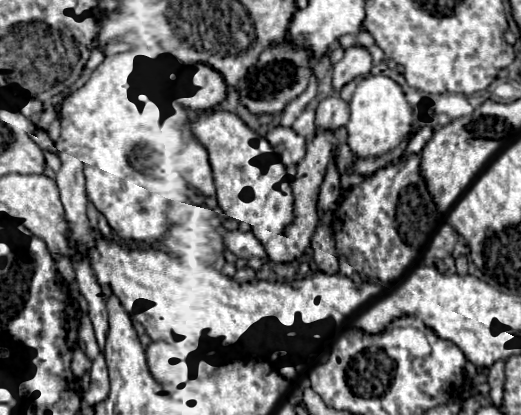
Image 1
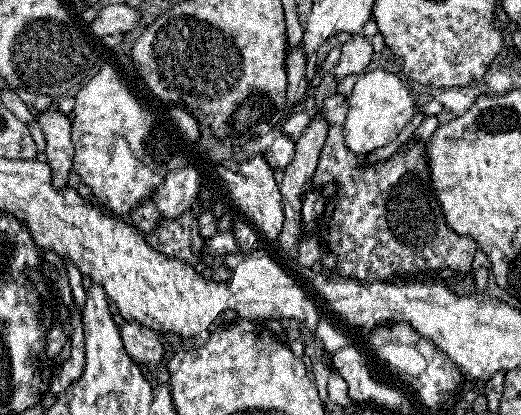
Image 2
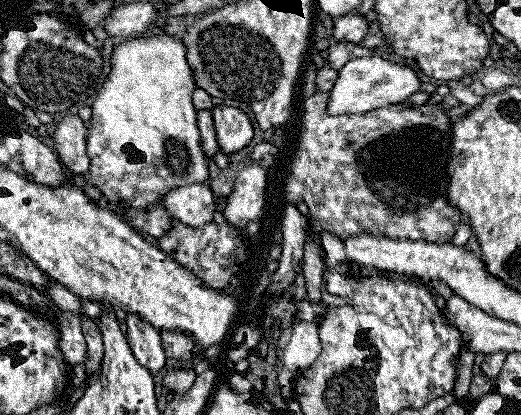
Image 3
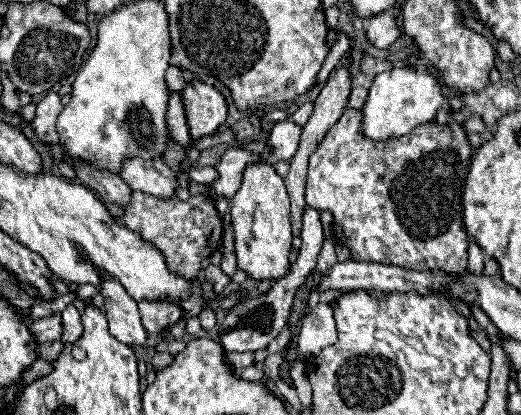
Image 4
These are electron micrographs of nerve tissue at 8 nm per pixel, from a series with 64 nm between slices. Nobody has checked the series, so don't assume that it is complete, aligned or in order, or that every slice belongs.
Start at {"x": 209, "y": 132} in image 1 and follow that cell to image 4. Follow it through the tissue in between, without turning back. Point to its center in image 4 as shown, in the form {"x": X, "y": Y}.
{"x": 261, "y": 211}

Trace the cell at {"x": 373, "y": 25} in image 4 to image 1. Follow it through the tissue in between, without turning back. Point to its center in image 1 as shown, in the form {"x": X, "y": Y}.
{"x": 357, "y": 62}

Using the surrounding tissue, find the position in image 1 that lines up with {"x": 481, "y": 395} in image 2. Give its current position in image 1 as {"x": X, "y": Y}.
{"x": 487, "y": 380}

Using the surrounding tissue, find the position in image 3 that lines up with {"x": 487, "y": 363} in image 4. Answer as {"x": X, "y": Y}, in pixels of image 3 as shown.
{"x": 459, "y": 340}

